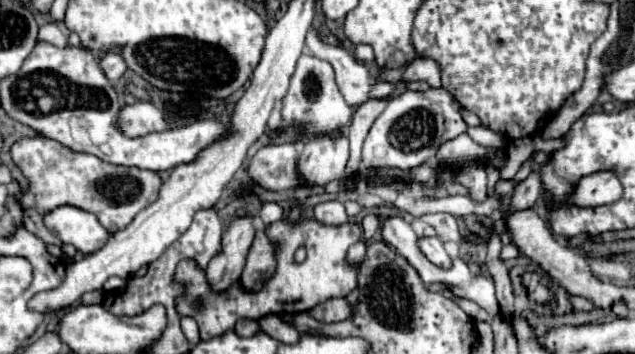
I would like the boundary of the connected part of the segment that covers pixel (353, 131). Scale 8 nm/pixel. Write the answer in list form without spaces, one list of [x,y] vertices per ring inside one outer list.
[[[398,81],[396,89],[390,97],[386,99],[368,99],[366,103],[362,103],[358,107],[358,111],[354,113],[352,125],[348,127],[348,137],[350,137],[350,163],[346,165],[344,177],[354,177],[360,169],[360,161],[362,161],[362,143],[374,123],[374,119],[384,111],[384,107],[388,105],[388,101],[392,97],[398,97],[406,91],[406,81]]]

